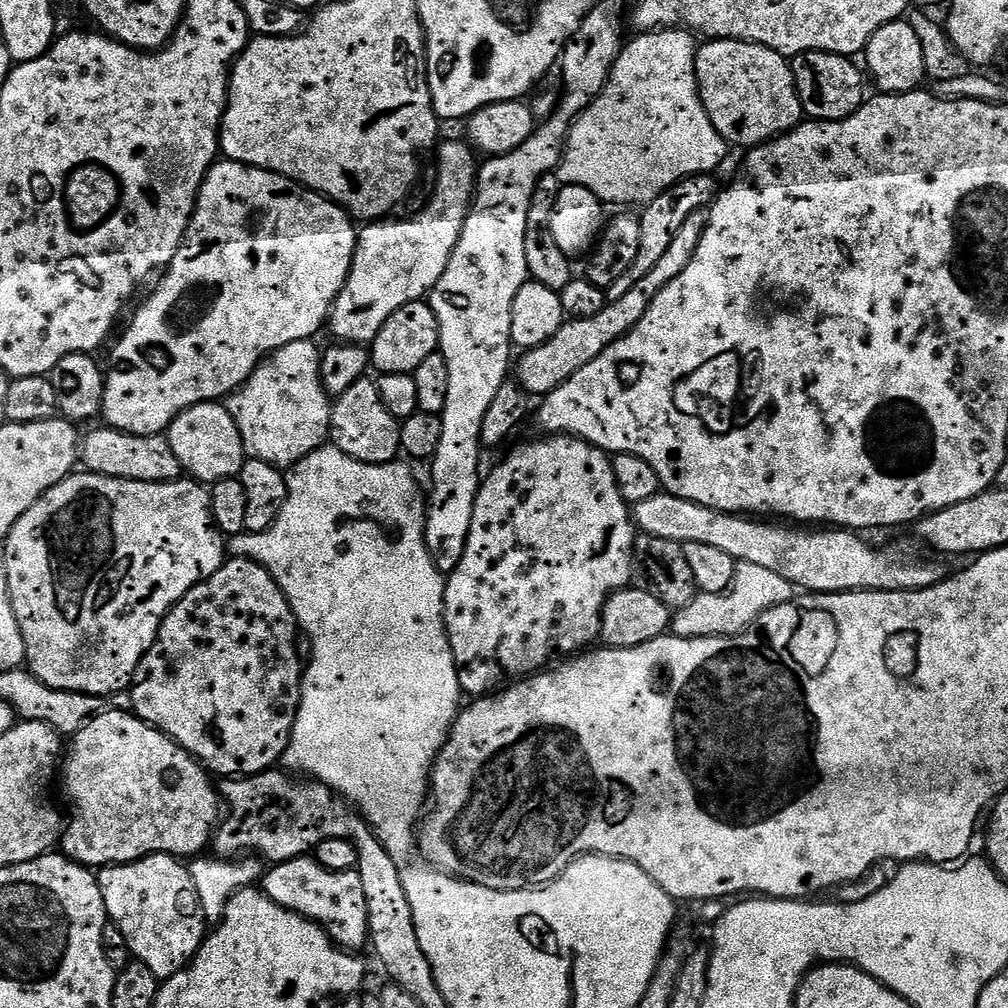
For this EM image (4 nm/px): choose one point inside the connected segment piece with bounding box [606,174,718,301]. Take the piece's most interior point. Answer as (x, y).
(661, 219)

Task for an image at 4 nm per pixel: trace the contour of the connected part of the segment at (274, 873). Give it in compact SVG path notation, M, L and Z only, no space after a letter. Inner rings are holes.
M308 854L272 864L269 869L263 873L262 890L278 906L320 925L341 949L360 950L356 948L369 943L366 890L359 871L331 872Z

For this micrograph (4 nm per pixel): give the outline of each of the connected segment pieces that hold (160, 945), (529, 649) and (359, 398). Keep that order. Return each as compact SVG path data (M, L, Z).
M157 854L143 856L141 860L129 864L114 864L96 872L96 881L102 890L102 902L108 911L109 921L122 930L122 938L126 938L126 946L133 957L139 963L150 966L150 974L154 974L161 982L178 974L195 958L206 935L206 921L198 902L194 878L191 871L180 864L183 863L175 856Z
M548 434L543 438L545 440L528 440L525 444L518 445L513 456L506 457L489 476L487 473L483 477L474 502L474 518L470 522L470 534L466 538L462 562L446 576L444 629L448 631L450 650L454 654L460 691L468 698L487 698L505 686L547 672L565 658L575 657L589 646L595 645L600 640L600 613L604 611L605 602L621 588L629 587L634 580L634 549L638 529L630 505L618 490L609 453L576 436Z
M365 378L354 382L346 394L335 397L332 405L332 426L330 440L335 448L350 454L358 462L367 464L390 464L401 455L401 421L386 410L382 403L382 394L378 394L375 383Z

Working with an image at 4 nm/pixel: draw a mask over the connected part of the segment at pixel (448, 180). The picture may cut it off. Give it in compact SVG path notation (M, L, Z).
M448 140L443 144L444 141L438 148L440 169L436 172L436 189L432 192L432 201L413 220L385 218L379 222L365 223L359 229L346 286L338 294L326 325L327 331L332 331L340 339L337 341L348 346L371 345L378 330L387 322L390 314L394 314L394 310L402 310L402 306L415 300L424 300L431 293L438 278L442 278L446 262L450 262L450 254L458 244L464 220L471 209L478 171L478 156L472 144L464 140Z

